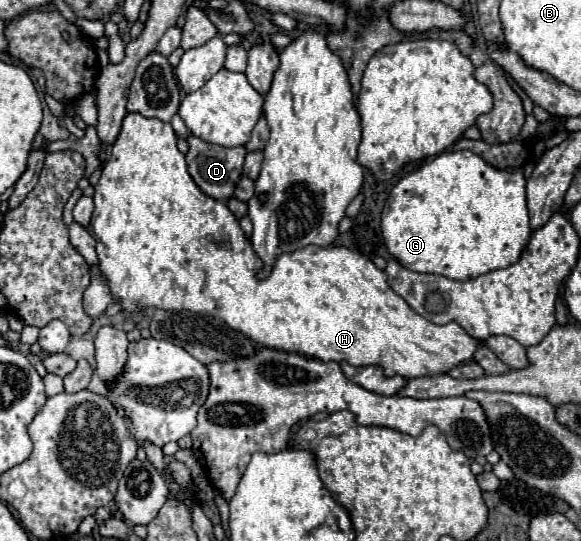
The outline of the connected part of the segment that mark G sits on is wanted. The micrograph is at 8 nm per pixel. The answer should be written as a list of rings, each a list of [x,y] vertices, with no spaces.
[[[447,151],[431,161],[427,159],[391,189],[381,215],[381,231],[388,252],[409,271],[465,281],[487,271],[505,269],[519,261],[531,239],[523,169],[497,169],[471,151]]]

